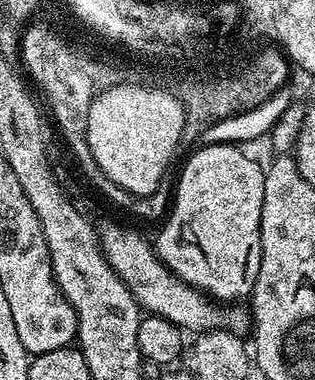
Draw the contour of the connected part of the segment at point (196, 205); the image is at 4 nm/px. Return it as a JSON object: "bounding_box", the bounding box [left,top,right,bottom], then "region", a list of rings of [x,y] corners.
{"bounding_box":[155,143,265,302],"region":[[[236,143],[206,144],[193,152],[198,151],[182,166],[181,177],[175,180],[171,211],[160,225],[161,233],[155,239],[157,257],[170,272],[218,302],[241,302],[244,296],[245,299],[252,297],[261,261],[265,168],[257,165],[247,153],[240,152],[239,149],[241,148]]]}

